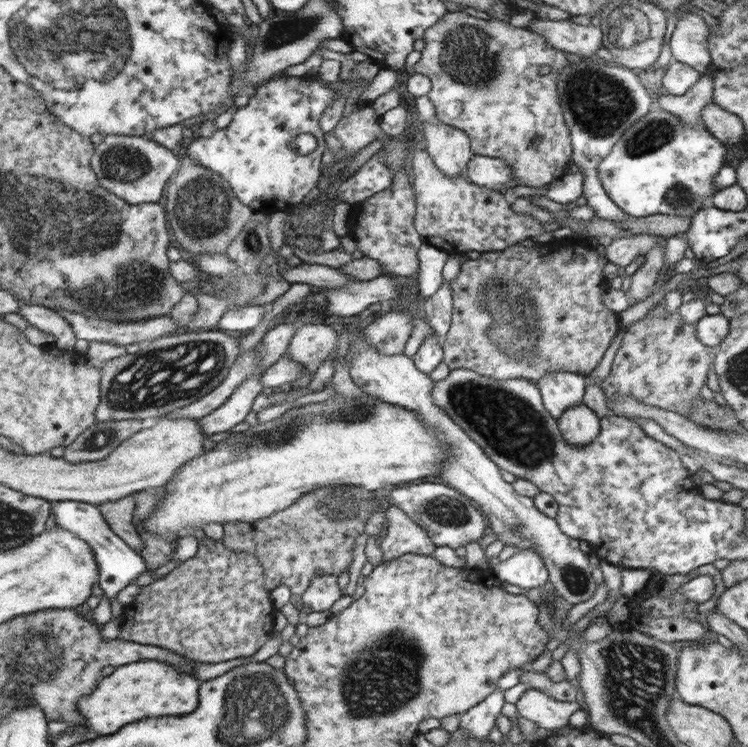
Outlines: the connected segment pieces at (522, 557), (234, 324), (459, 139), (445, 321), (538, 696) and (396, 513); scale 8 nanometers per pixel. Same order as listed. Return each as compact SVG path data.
M530 548L514 550L514 554L505 562L494 562L489 569L497 580L517 586L521 589L533 589L548 581L548 570L541 557Z
M245 305L240 308L229 309L221 315L215 330L231 330L231 332L250 330L259 324L259 321L270 308L270 305Z
M439 120L421 123L425 152L445 176L465 175L466 164L472 159L471 142L465 132Z
M441 281L439 288L422 300L423 316L430 329L442 339L450 327L452 300L449 283Z
M534 689L525 690L514 703L517 715L534 722L538 728L564 728L570 716L579 709L576 702L562 703Z
M390 505L383 514L387 522L387 532L385 537L376 540L383 552L383 563L408 554L432 555L435 544L427 531L415 524L403 510Z

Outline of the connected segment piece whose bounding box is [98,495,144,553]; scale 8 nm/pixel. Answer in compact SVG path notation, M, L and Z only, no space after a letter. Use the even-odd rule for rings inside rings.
M132 495L125 496L121 500L111 500L111 502L103 502L98 505L101 516L105 516L111 530L119 538L125 540L127 546L140 553L144 549L144 543L132 524L135 506L136 502Z

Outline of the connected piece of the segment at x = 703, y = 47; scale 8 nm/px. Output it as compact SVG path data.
M690 11L677 18L669 38L671 61L682 62L700 74L707 72L711 63L707 28L703 18Z

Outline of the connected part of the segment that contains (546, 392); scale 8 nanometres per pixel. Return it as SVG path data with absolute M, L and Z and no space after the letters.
M550 372L536 380L543 405L557 420L568 406L581 403L584 396L584 375L568 372Z

